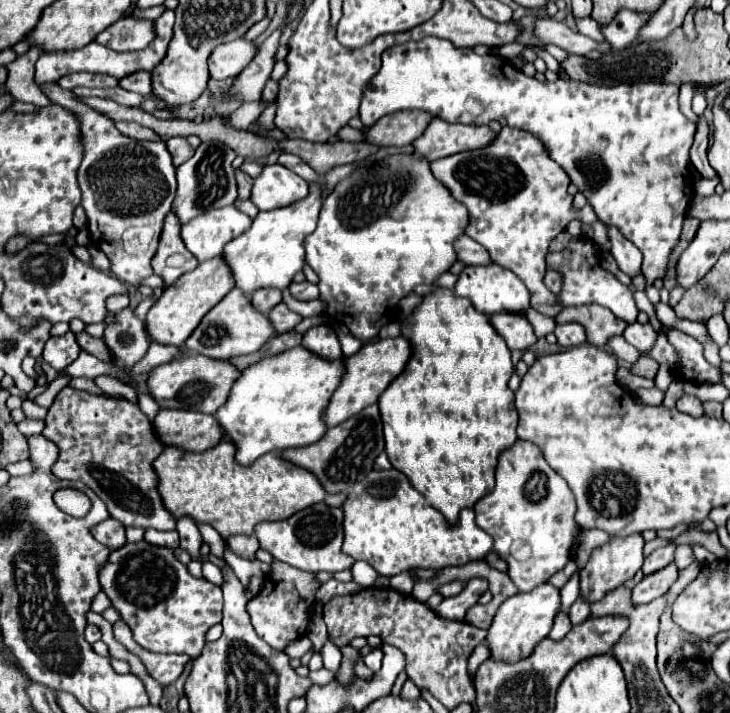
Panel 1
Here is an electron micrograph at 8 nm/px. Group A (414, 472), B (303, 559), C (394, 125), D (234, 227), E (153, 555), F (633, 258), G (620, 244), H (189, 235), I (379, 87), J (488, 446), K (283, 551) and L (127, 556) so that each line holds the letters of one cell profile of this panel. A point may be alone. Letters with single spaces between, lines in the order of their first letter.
A J
B K
C
D H
E L
F G
I

